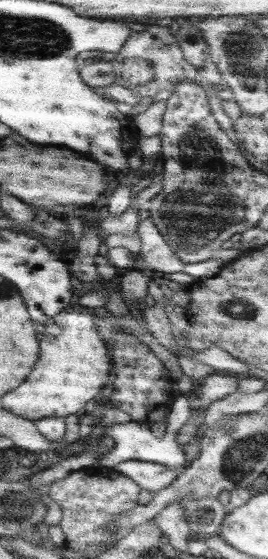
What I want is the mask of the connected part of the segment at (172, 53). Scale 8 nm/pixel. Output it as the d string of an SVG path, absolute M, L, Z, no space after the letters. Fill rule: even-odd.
M145 25L145 29L140 32L130 31L129 37L123 41L122 49L115 53L115 57L110 61L111 68L113 69L114 79L113 83L120 85L121 87L132 90L133 93L139 94L139 97L149 97L151 103L155 101L166 101L171 95L170 86L173 83L177 83L179 77L191 77L193 75L187 75L187 71L191 71L187 67L187 63L182 59L181 51L175 42L175 36L169 31L168 27L159 25ZM132 58L142 61L147 61L150 64L150 69L153 71L153 78L151 81L134 88L131 84L125 84L123 78L121 78L121 65L125 59Z

